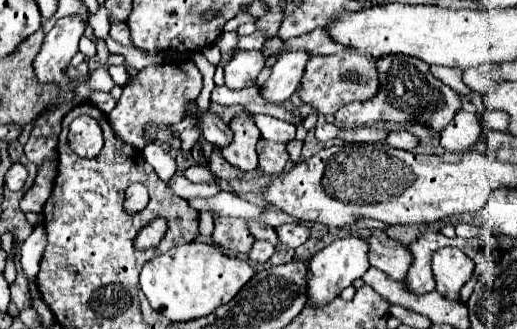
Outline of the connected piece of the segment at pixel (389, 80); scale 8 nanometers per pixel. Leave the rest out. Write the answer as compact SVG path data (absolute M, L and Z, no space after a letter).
M379 57L375 61L379 91L375 97L367 101L353 101L351 105L343 105L335 113L335 119L343 127L359 127L371 125L377 121L383 123L421 123L433 135L439 135L449 123L451 117L461 109L461 97L457 91L451 91L449 85L443 85L437 77L431 75L429 65L415 57Z

